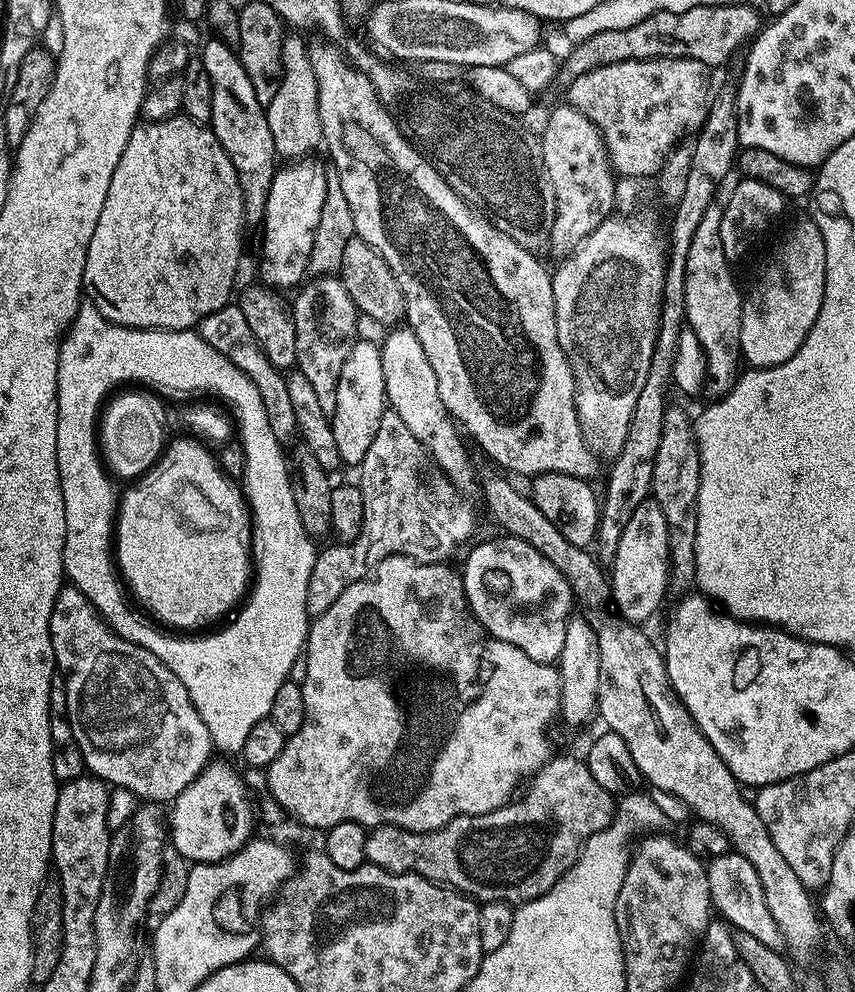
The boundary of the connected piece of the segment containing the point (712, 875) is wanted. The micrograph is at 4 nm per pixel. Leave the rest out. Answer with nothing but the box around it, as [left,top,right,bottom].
[707,850,785,949]

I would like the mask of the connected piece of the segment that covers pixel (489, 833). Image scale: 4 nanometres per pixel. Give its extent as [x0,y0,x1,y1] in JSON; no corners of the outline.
[366,755,617,906]

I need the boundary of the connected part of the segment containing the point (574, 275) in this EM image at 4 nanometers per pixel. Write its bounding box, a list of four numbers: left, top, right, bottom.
[552,215,670,458]

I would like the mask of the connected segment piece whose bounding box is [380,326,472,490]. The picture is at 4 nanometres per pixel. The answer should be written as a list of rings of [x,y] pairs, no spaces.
[[[401,326],[382,340],[380,353],[391,411],[396,412],[398,418],[402,418],[402,422],[406,422],[410,434],[414,434],[414,438],[422,442],[422,446],[436,459],[437,466],[452,479],[453,484],[461,490],[468,490],[472,484],[468,454],[460,441],[458,425],[446,410],[442,394],[438,394],[438,378],[434,378],[434,369],[430,367],[430,361],[426,358],[426,350],[422,350],[422,342],[418,342],[411,328]]]

